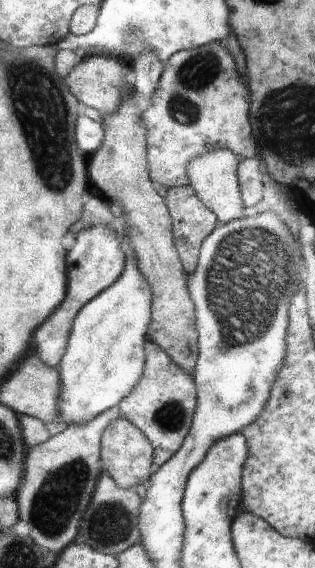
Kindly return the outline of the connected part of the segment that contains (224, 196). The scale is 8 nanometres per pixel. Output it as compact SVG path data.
M217 149L200 156L190 164L191 188L198 194L199 200L207 206L219 223L232 223L232 220L245 218L242 191L239 189L238 167L240 159L227 149Z

